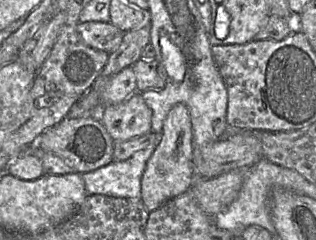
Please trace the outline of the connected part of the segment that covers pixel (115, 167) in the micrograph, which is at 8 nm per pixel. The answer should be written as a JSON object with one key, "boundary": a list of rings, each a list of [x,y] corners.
{"boundary":[[[156,146],[135,152],[130,158],[111,163],[96,170],[80,173],[88,195],[141,199],[141,179],[146,163]]]}

